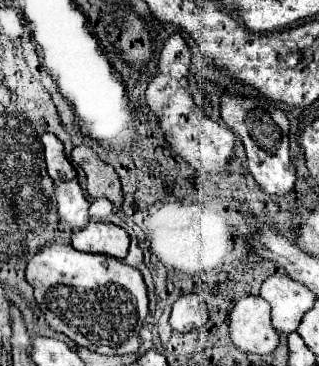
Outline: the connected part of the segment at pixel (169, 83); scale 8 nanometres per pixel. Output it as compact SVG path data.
M180 33L170 35L162 47L160 65L158 65L160 71L146 89L146 103L150 111L158 117L170 147L182 159L186 159L196 171L200 173L226 171L226 161L230 159L232 147L234 147L234 133L228 129L228 125L212 121L204 113L200 113L200 107L194 103L192 91L188 85L190 63L192 63L192 53L186 41L182 39L182 35Z

